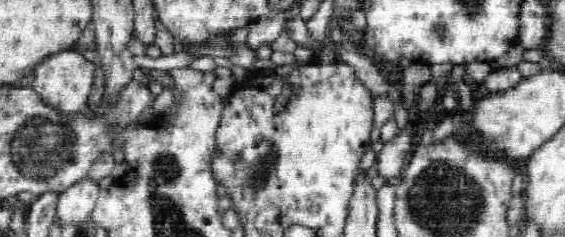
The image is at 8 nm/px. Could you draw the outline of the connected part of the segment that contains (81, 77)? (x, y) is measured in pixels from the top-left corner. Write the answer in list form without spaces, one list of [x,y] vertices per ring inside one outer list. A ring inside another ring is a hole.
[[[76,48],[59,51],[47,55],[39,65],[35,65],[35,69],[32,70],[35,75],[33,89],[47,106],[75,117],[76,114],[82,113],[83,109],[88,109],[89,95],[93,89],[97,68],[94,62],[88,61],[83,52]]]

